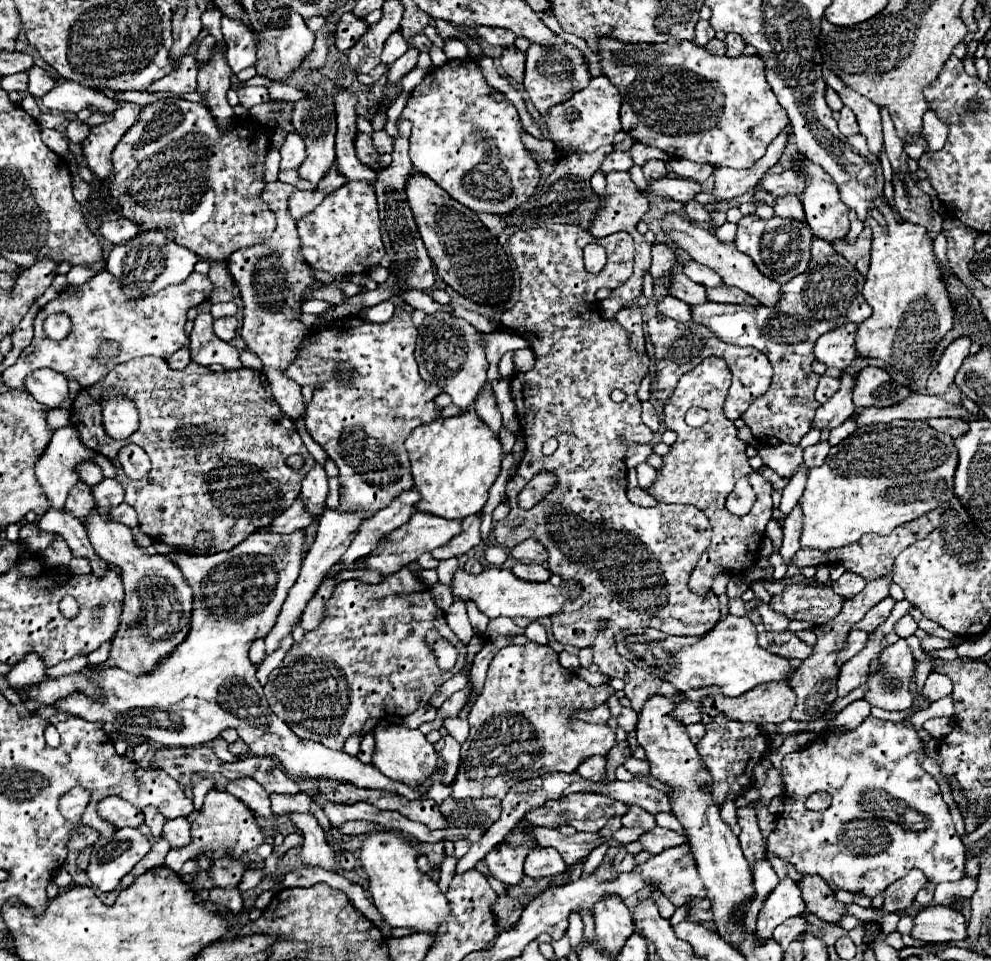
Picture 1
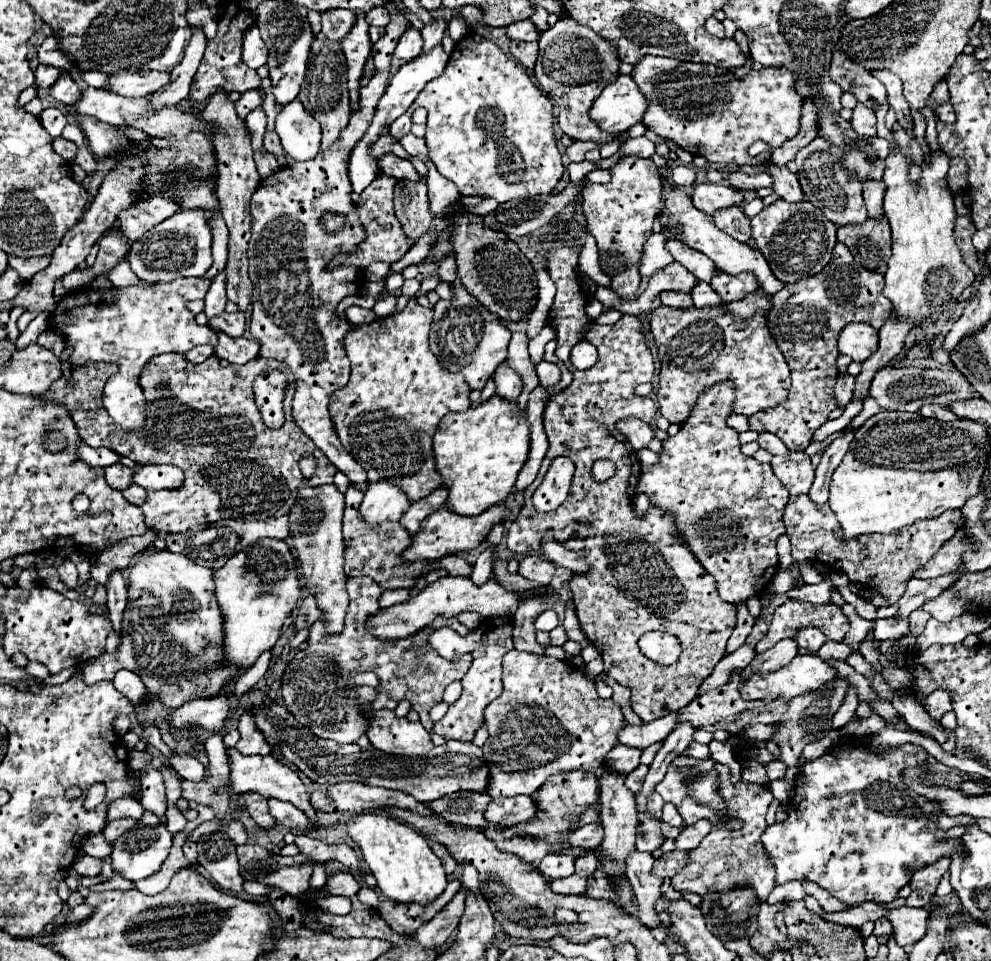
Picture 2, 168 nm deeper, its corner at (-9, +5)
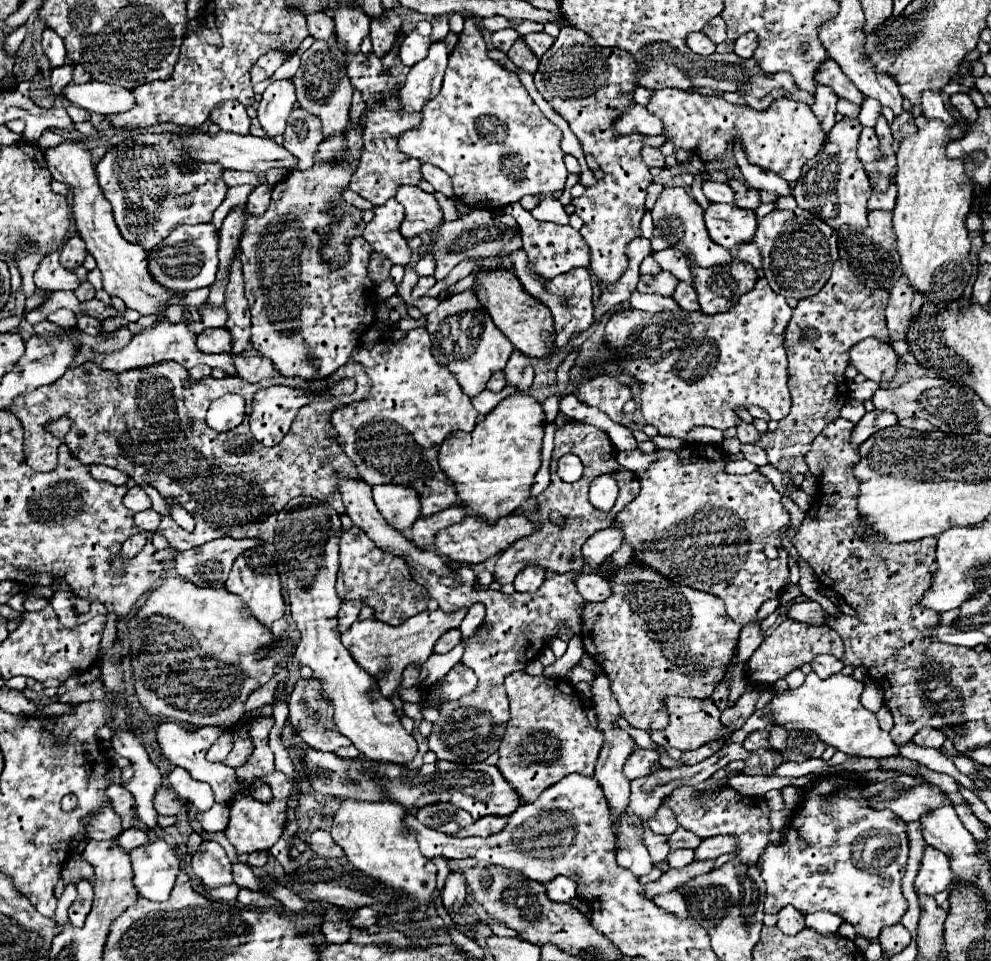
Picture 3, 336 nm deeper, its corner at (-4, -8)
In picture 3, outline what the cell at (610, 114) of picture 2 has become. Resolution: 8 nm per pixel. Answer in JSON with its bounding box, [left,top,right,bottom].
[613,105,663,135]

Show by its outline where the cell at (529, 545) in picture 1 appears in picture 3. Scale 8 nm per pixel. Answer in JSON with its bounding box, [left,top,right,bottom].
[577,573,611,601]

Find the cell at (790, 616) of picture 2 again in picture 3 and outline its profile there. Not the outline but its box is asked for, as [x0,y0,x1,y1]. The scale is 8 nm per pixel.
[747,619,843,685]

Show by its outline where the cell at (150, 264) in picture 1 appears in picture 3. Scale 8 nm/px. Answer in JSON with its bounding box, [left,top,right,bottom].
[149,223,219,293]

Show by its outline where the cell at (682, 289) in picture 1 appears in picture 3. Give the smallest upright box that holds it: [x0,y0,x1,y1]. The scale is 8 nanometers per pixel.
[637,271,677,295]

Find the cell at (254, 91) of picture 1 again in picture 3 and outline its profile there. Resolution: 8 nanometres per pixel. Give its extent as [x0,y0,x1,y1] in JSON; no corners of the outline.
[209,101,251,135]

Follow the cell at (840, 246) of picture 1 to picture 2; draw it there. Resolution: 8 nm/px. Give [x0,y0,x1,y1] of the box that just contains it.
[838,218,890,274]

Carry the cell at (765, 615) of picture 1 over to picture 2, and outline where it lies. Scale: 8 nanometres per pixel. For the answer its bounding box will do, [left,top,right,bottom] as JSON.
[794,626,826,650]

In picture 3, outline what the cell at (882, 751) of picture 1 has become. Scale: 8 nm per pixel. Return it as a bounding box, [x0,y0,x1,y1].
[759,777,909,941]

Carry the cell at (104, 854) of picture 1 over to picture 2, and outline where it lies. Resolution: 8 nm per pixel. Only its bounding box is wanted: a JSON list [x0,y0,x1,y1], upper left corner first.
[110,824,172,880]

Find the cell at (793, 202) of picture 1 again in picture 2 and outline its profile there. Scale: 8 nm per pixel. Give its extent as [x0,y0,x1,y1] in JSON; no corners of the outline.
[766,166,804,204]

